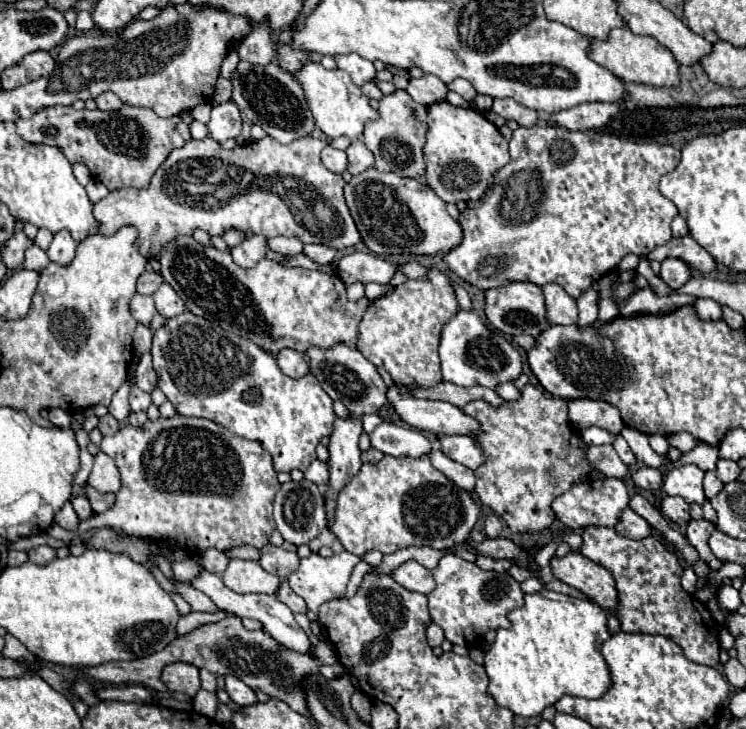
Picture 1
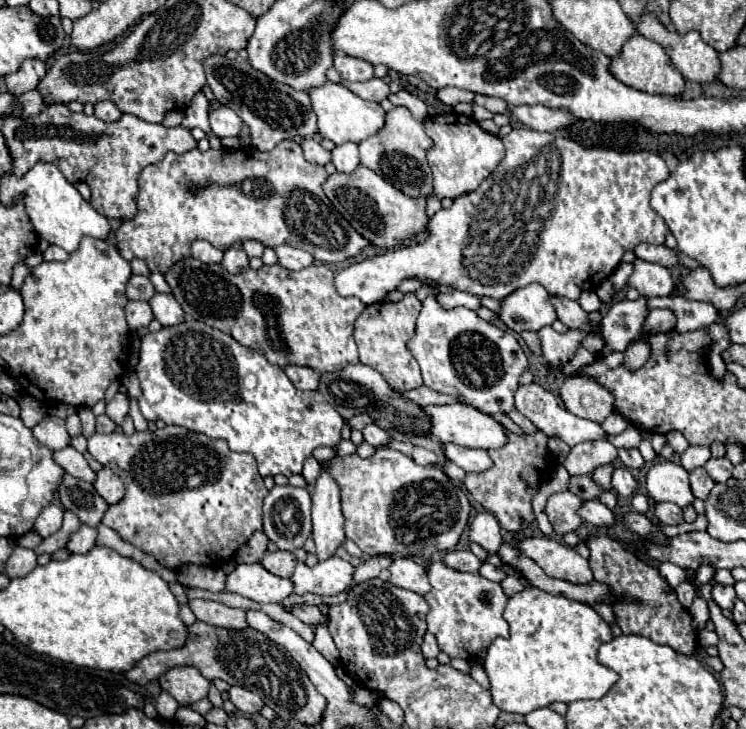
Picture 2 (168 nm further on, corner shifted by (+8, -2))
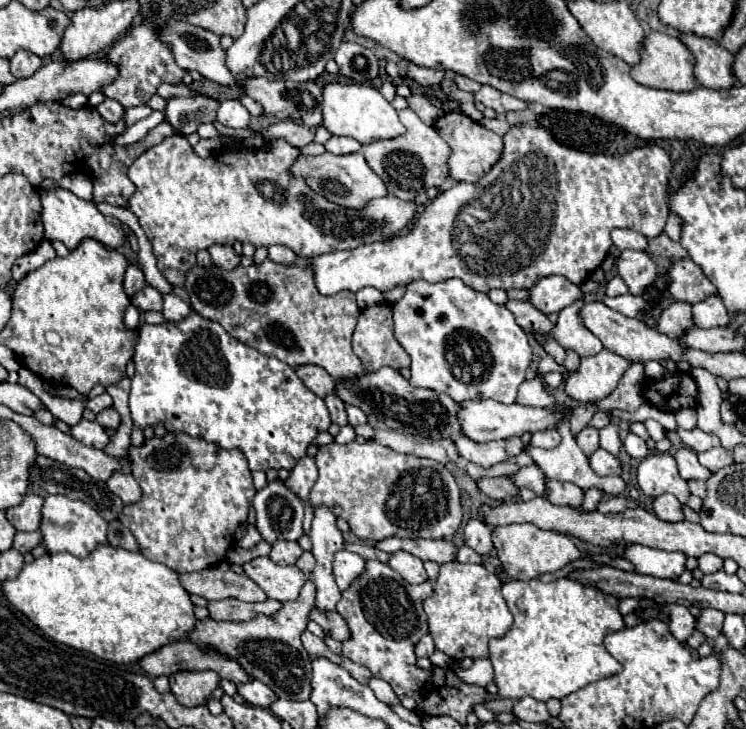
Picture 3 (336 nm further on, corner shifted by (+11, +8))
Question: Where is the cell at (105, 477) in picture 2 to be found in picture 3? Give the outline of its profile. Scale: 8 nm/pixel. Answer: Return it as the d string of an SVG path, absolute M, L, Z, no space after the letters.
M114 471L112 477L106 481L106 487L124 503L136 503L140 499L140 487L136 485L136 479L130 473Z

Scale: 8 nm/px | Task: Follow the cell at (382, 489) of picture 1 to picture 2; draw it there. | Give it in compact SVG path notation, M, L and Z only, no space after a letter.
M377 449L369 459L363 459L357 453L347 455L347 457L335 457L331 459L329 471L341 489L345 535L353 539L363 553L371 557L401 555L401 557L427 559L433 551L455 549L467 525L471 505L463 491L461 491L461 501L459 501L459 487L443 471L415 465L411 457L393 449Z

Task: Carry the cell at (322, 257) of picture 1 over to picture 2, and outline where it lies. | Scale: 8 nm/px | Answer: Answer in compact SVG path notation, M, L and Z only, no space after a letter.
M281 245L275 249L275 253L279 259L279 265L289 271L299 271L299 269L313 265L313 257L307 251L291 247L291 245Z

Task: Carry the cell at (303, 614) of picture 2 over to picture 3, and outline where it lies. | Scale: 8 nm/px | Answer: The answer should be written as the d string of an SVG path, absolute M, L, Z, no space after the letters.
M314 607L310 611L310 619L316 621L328 635L332 635L336 641L344 641L348 639L348 627L344 623L344 619L336 613L336 611L322 611L318 607Z

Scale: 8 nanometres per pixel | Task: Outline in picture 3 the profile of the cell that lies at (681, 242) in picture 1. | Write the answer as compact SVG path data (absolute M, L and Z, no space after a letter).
M614 229L612 241L614 241L614 247L618 247L620 251L624 251L624 249L644 251L648 247L648 239L642 233L636 233L630 229Z

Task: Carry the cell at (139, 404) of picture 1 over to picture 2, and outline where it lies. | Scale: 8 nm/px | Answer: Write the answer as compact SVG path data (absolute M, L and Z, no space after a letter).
M117 393L115 399L107 403L105 413L107 413L117 425L121 425L121 423L123 423L123 417L129 413L129 395Z

